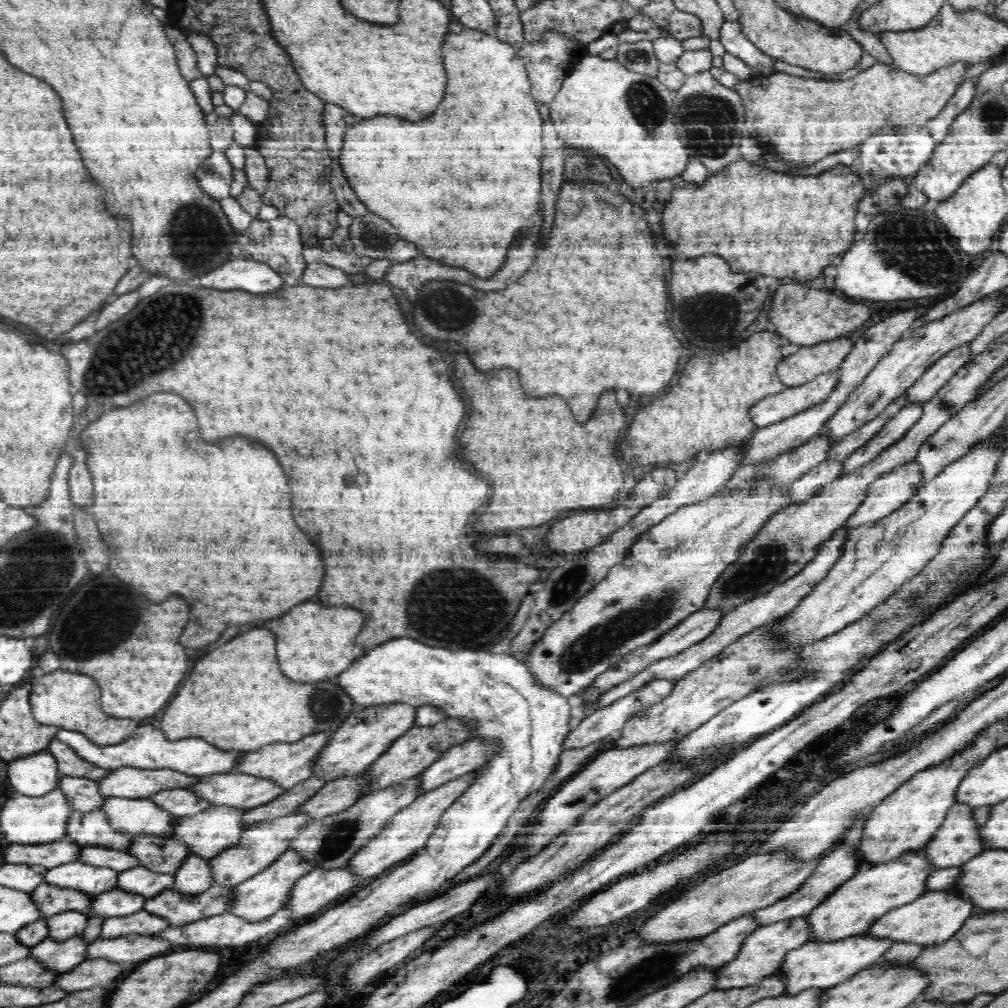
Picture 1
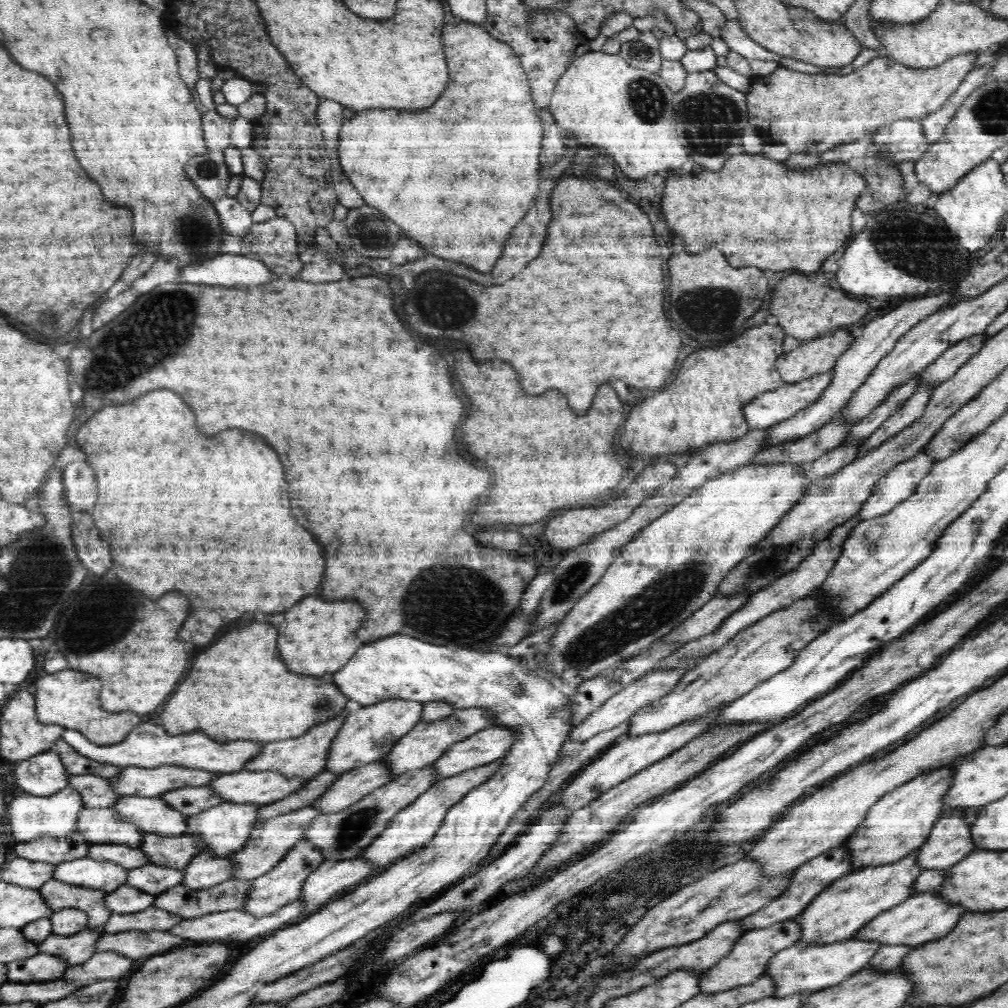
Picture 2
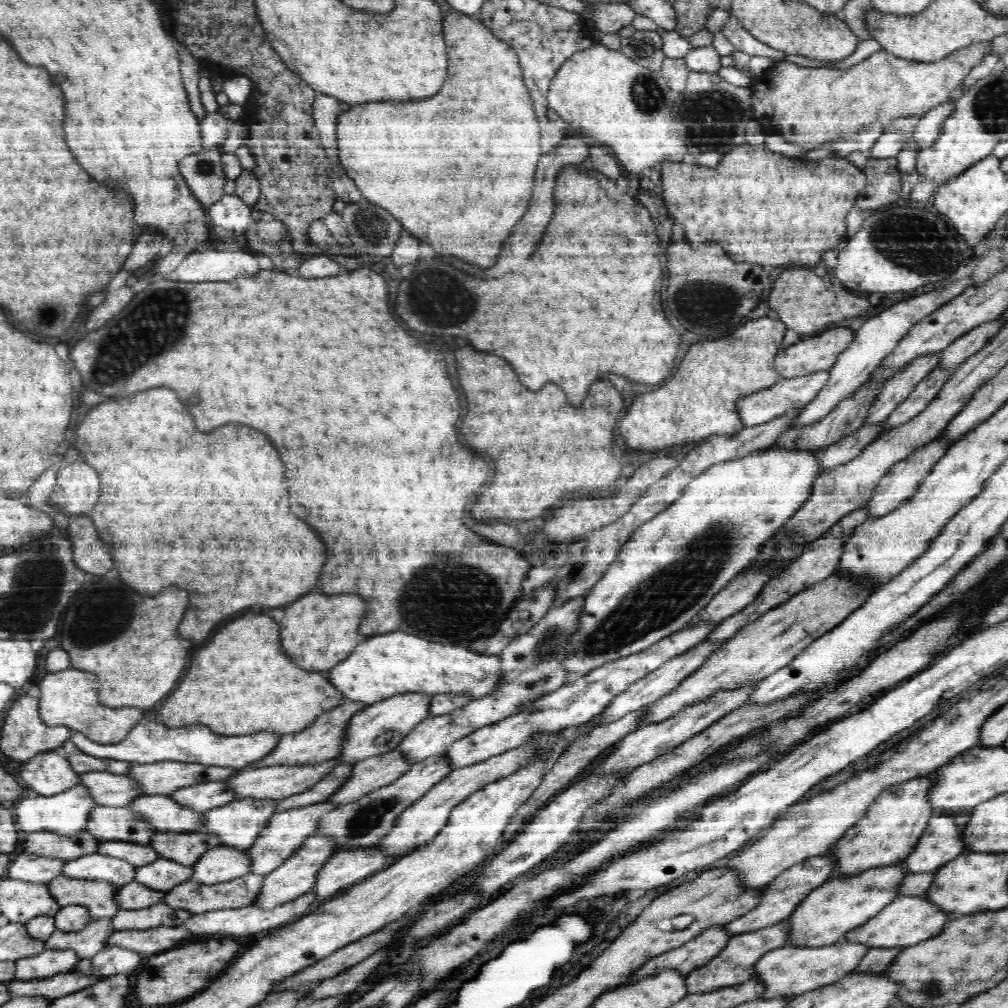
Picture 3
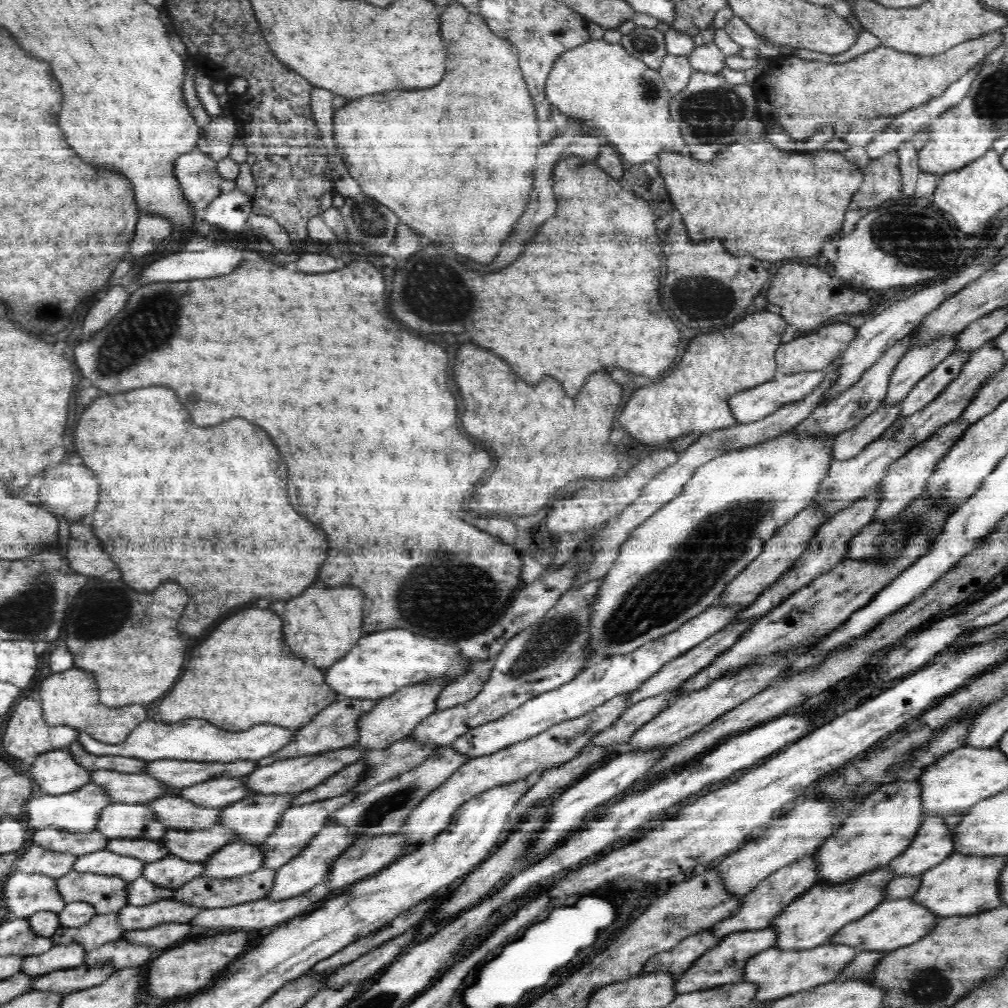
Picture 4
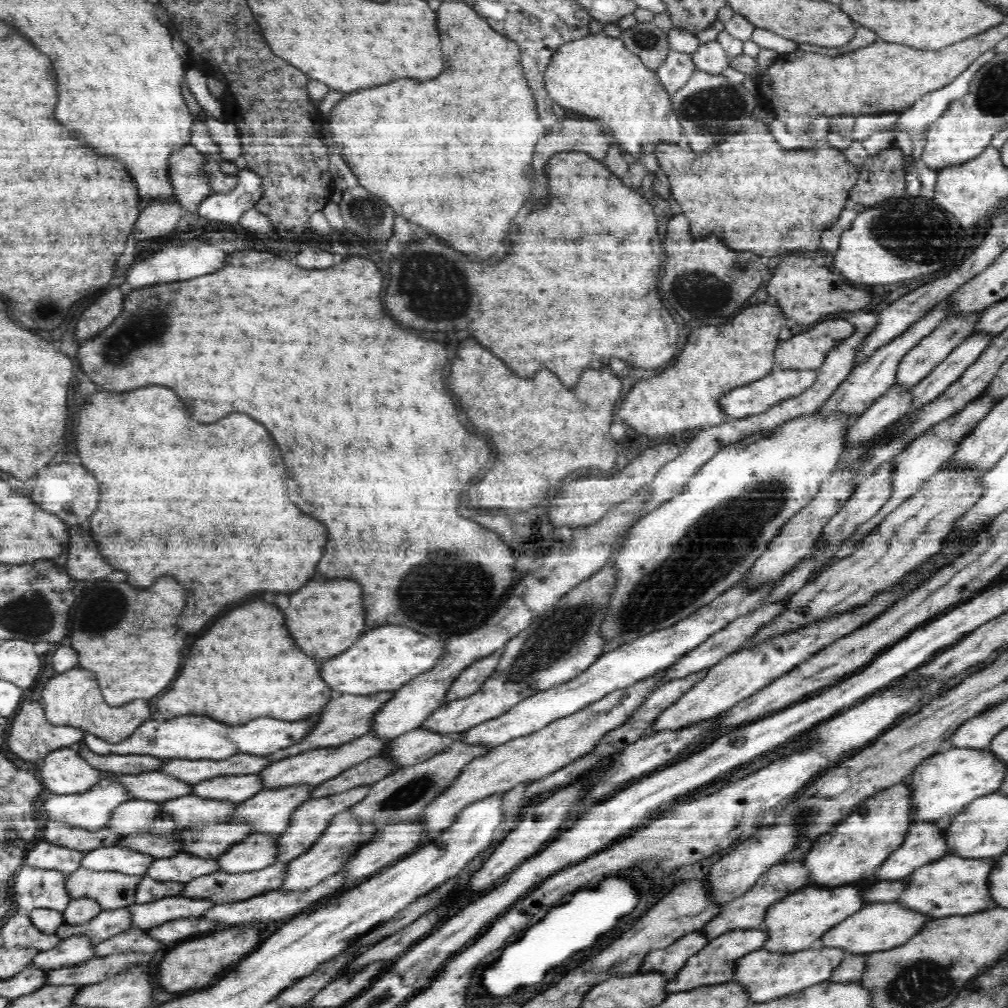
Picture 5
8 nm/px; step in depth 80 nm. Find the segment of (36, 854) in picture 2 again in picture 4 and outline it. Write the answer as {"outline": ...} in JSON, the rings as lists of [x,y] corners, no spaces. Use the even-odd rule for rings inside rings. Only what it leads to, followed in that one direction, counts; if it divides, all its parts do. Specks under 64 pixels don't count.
{"outline":[[[46,826],[31,834],[32,844],[52,852],[67,852],[74,856],[84,856],[106,849],[110,838],[96,829],[88,832],[68,832],[56,826]]]}

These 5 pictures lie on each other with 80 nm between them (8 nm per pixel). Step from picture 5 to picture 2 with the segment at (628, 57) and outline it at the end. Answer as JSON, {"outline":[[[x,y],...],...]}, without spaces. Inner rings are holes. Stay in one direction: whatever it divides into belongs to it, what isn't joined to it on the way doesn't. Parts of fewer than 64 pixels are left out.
{"outline":[[[590,51],[571,61],[558,78],[549,110],[556,126],[568,130],[573,144],[596,146],[615,159],[630,180],[649,179],[654,174],[683,168],[689,162],[688,151],[679,142],[675,130],[673,98],[676,92],[666,86],[659,73],[634,68],[617,55]]]}

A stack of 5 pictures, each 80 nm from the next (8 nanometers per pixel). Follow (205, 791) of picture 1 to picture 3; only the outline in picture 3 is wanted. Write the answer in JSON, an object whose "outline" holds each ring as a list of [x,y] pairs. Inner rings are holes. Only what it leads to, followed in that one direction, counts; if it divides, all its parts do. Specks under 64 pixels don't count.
{"outline":[[[332,758],[326,761],[318,762],[318,764],[310,765],[271,765],[265,768],[249,768],[244,769],[241,773],[233,776],[232,779],[226,781],[229,782],[232,789],[236,791],[236,798],[254,797],[258,800],[266,800],[267,797],[276,797],[280,800],[293,794],[300,794],[308,788],[312,788],[316,782],[320,782],[332,768],[336,768],[338,764],[343,764],[341,758]]]}

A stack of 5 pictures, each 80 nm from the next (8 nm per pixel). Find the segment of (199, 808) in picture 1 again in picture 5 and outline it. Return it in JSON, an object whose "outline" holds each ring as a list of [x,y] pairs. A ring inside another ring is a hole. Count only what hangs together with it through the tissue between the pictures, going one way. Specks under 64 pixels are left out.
{"outline":[[[251,773],[243,776],[220,776],[194,786],[194,796],[212,797],[214,800],[242,802],[264,788],[263,774]]]}

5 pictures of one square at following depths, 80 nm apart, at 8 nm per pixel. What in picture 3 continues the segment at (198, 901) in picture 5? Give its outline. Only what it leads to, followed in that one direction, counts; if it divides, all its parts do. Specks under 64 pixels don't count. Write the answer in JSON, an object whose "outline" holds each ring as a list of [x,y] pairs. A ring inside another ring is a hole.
{"outline":[[[158,903],[140,908],[140,910],[120,910],[111,917],[113,930],[148,930],[158,926],[179,926],[190,918],[187,910],[172,908],[168,904]]]}

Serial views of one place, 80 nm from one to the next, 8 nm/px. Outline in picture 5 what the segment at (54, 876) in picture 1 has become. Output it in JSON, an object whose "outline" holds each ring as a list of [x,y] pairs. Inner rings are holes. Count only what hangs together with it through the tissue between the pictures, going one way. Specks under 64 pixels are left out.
{"outline":[[[124,845],[100,847],[85,852],[80,866],[94,871],[122,872],[130,876],[144,875],[153,860],[149,853]]]}

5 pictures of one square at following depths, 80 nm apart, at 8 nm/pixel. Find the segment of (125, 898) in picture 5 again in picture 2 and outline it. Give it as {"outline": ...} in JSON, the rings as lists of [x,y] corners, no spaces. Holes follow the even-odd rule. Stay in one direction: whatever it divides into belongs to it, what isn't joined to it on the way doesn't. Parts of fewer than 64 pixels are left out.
{"outline":[[[50,880],[40,886],[39,892],[48,901],[53,912],[66,908],[84,911],[88,917],[87,928],[90,930],[102,930],[112,914],[105,907],[104,898],[107,892],[104,889],[90,889]]]}

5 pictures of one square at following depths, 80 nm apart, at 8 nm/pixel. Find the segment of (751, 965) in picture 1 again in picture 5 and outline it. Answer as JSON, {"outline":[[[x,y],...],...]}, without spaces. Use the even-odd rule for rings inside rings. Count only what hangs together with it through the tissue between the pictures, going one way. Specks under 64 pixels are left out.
{"outline":[[[763,928],[750,930],[735,930],[722,933],[720,936],[710,939],[708,944],[690,956],[686,964],[678,970],[674,977],[663,986],[663,990],[670,993],[684,992],[696,987],[709,987],[710,985],[730,983],[733,980],[735,961],[739,957],[746,956],[748,952],[762,949],[766,941],[766,934]]]}

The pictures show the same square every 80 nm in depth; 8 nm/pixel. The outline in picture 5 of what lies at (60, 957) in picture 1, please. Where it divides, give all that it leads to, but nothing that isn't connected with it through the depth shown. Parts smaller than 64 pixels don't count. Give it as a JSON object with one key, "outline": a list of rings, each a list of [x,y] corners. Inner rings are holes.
{"outline":[[[127,907],[100,911],[92,920],[82,924],[64,924],[56,929],[55,935],[62,940],[70,936],[87,936],[92,944],[100,944],[120,932],[131,928],[130,913]]]}

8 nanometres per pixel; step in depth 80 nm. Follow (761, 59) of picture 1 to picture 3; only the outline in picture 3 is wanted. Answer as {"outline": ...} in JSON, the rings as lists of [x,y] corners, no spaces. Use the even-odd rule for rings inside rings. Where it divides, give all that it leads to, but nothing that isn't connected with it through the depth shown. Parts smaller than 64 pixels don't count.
{"outline":[[[730,16],[722,32],[724,36],[734,45],[735,50],[746,52],[750,57],[768,57],[774,62],[784,61],[787,54],[781,50],[774,50],[771,46],[754,38],[748,29],[734,16]]]}

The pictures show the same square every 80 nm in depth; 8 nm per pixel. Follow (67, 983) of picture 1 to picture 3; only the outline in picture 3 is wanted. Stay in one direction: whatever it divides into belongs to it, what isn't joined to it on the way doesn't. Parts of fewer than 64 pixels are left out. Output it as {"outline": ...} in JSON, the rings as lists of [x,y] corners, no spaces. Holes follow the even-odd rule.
{"outline":[[[105,946],[90,958],[82,958],[70,971],[79,972],[84,976],[114,976],[116,974],[130,973],[138,967],[144,954],[126,950],[119,946]]]}

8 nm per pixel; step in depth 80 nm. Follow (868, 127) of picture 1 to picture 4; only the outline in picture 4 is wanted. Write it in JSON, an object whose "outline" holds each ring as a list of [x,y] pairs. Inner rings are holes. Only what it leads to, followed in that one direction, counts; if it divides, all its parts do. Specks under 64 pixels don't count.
{"outline":[[[1001,29],[990,32],[957,44],[937,56],[914,55],[908,52],[898,52],[897,49],[886,45],[876,46],[861,54],[851,62],[842,64],[826,64],[824,62],[802,61],[792,55],[780,54],[770,60],[768,71],[762,72],[755,79],[753,91],[758,99],[759,110],[757,118],[762,122],[780,124],[786,134],[794,140],[804,140],[806,136],[818,133],[819,127],[825,123],[833,124],[836,121],[858,120],[859,118],[876,118],[880,116],[895,117],[916,106],[930,102],[932,98],[942,96],[942,92],[954,84],[960,76],[968,74],[974,66],[982,63],[983,59],[995,48],[1001,45],[1003,34]]]}

